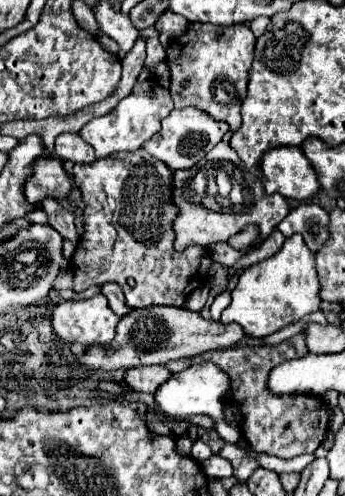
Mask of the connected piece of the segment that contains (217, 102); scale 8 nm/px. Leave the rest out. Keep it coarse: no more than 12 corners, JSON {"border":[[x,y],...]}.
{"border":[[193,22],[167,48],[175,108],[241,126],[255,36]]}

